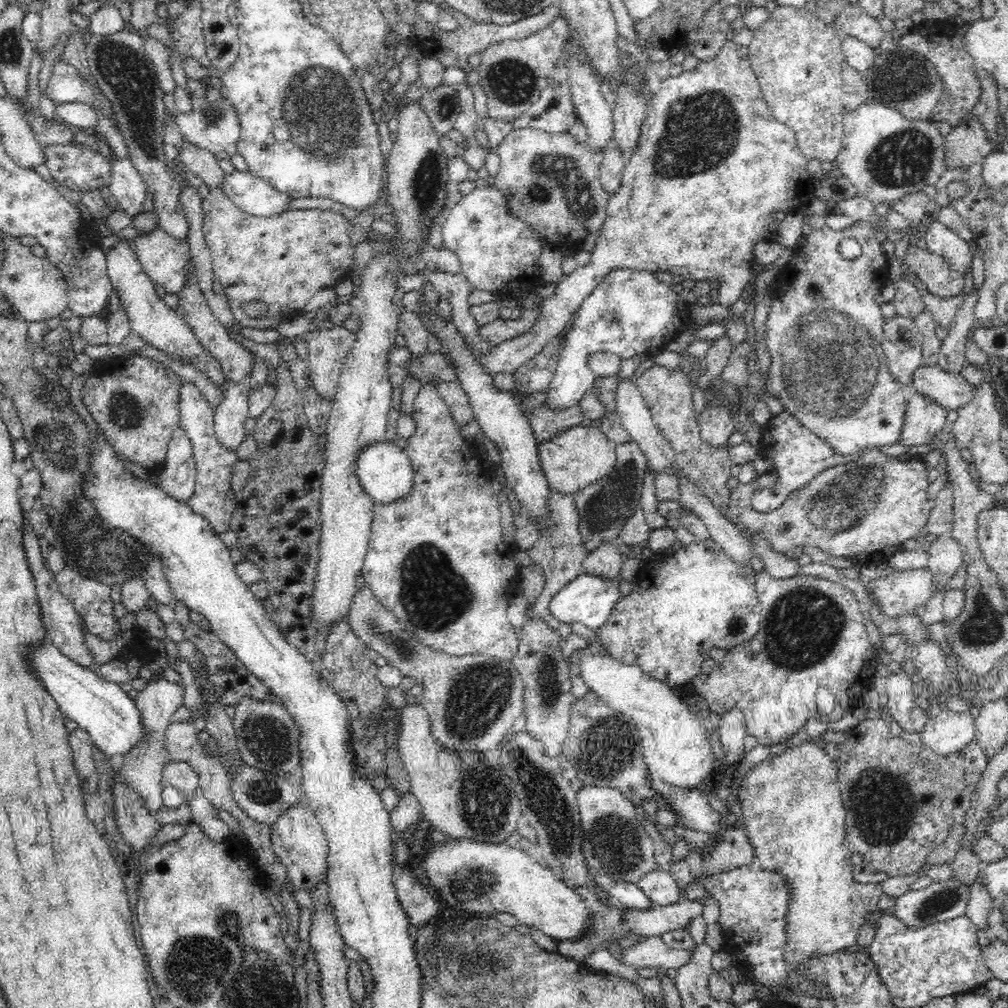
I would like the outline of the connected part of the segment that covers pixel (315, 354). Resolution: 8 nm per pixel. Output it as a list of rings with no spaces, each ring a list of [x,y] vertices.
[[[334,325],[329,329],[316,328],[306,333],[304,338],[308,348],[308,358],[306,360],[314,389],[323,399],[333,400],[338,390],[342,370],[344,370],[346,355],[349,355],[350,349],[354,346],[356,335],[341,325]]]

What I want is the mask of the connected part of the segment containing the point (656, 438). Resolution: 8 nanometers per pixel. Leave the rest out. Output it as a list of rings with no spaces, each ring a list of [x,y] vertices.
[[[634,379],[627,381],[619,380],[618,389],[614,392],[614,400],[616,401],[615,412],[619,416],[620,424],[624,424],[624,428],[626,428],[633,441],[643,452],[647,461],[647,470],[652,474],[656,474],[658,470],[674,466],[674,460],[676,460],[675,452],[672,449],[672,445],[670,445],[670,441],[662,436],[656,423],[654,423],[651,412],[642,398],[640,391],[638,391]]]

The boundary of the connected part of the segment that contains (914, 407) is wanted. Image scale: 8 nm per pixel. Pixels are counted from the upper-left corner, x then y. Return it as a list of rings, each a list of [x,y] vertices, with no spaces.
[[[910,392],[904,415],[900,444],[911,447],[930,442],[944,428],[948,410],[928,396]]]

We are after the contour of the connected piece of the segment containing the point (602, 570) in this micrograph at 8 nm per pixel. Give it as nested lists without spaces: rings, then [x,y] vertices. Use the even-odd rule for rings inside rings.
[[[618,541],[605,542],[588,553],[588,556],[582,561],[581,570],[584,573],[613,579],[619,574],[622,561]]]

